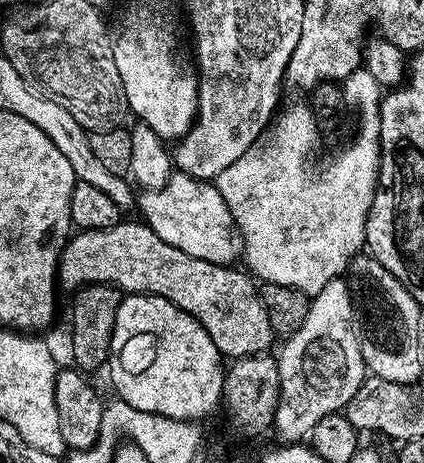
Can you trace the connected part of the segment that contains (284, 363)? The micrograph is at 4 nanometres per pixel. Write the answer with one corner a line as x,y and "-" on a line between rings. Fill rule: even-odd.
342,277
335,278
329,284
325,284
325,288
321,288
321,292
317,292
311,298
311,307
305,316
305,324
301,324
301,328
297,328
297,332
293,332
286,339
287,342
280,348
277,353
277,361
279,363
279,403
275,408
275,420
273,423
273,434
279,437
278,441
283,444
299,444
310,435
313,424
317,424
317,420
330,414
338,414
349,404
349,400
353,400
353,396
361,388
365,379
365,367
363,357
361,356
361,344
359,343
359,335
357,333
357,306
353,301
353,291

